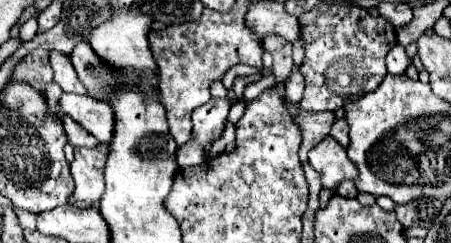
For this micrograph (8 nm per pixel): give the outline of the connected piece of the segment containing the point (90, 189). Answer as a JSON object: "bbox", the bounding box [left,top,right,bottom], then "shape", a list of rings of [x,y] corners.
{"bbox":[70,144,108,204],"shape":[[[100,144],[96,150],[76,148],[74,162],[70,164],[76,190],[74,200],[84,200],[90,204],[98,204],[104,194],[104,164],[108,156],[108,146]]]}

